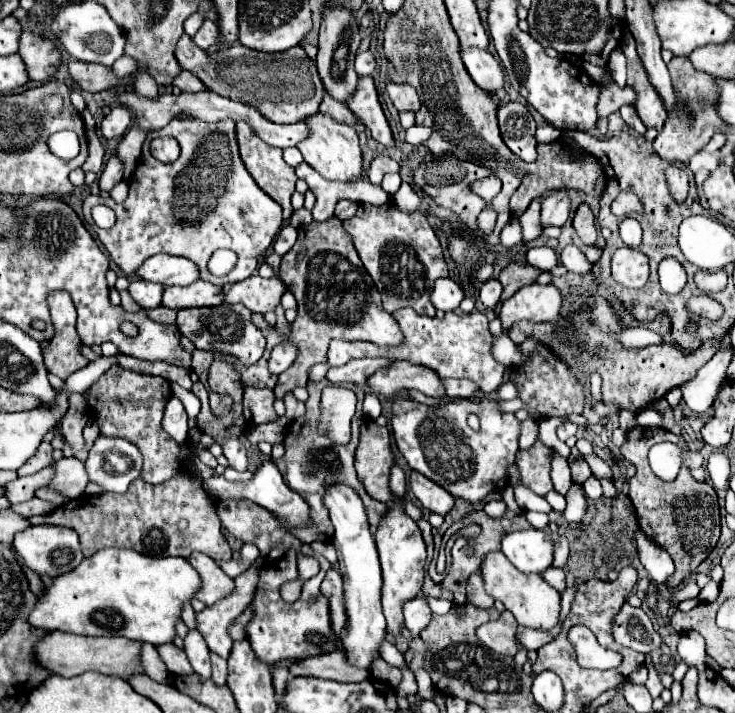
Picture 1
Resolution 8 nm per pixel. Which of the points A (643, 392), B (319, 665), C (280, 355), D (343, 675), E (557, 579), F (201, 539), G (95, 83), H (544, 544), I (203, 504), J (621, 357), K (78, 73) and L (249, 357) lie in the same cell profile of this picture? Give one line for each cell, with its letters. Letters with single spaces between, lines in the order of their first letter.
A J
B D
C
E
F I
G K
H
L

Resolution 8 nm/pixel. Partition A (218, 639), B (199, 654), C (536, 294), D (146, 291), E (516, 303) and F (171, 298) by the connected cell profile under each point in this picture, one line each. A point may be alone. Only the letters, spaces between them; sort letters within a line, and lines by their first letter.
A
B
C E
D
F

